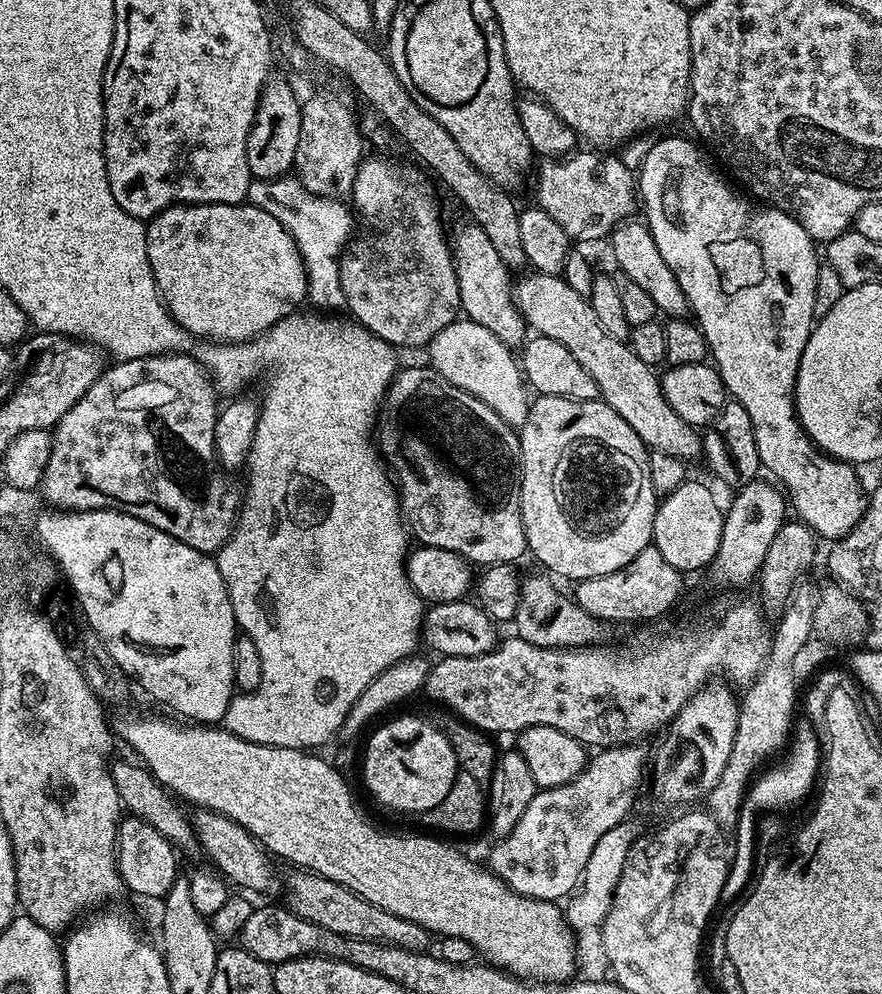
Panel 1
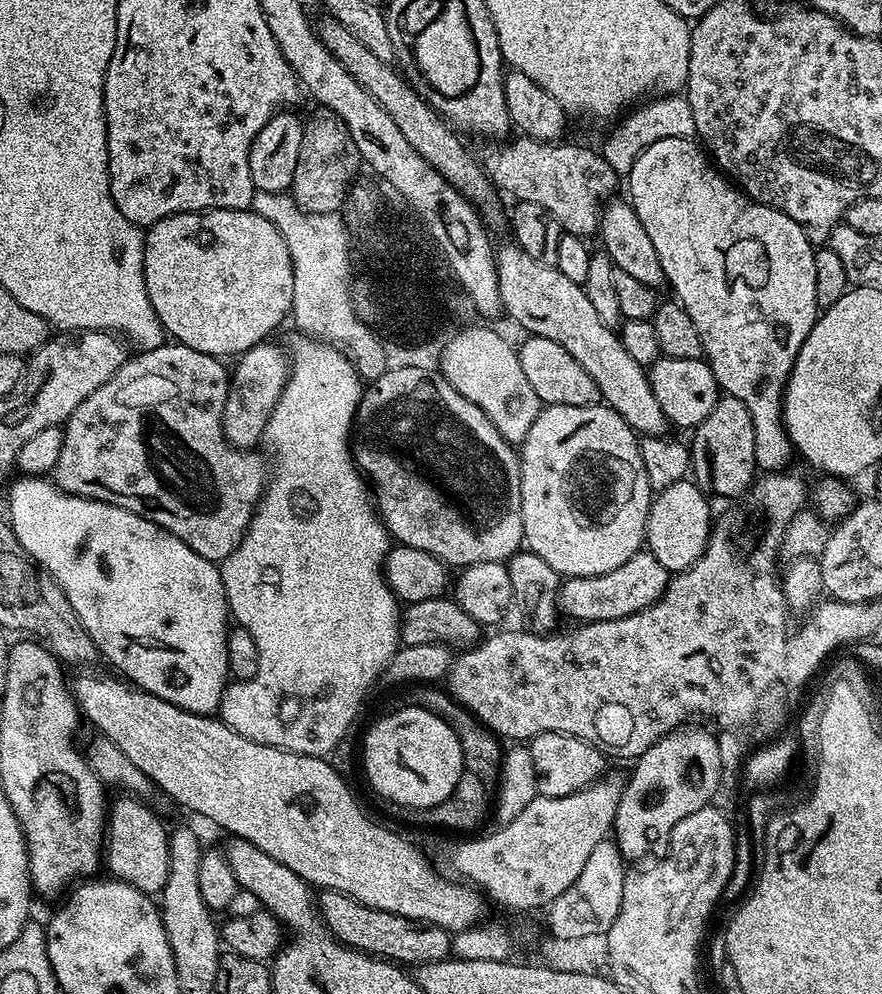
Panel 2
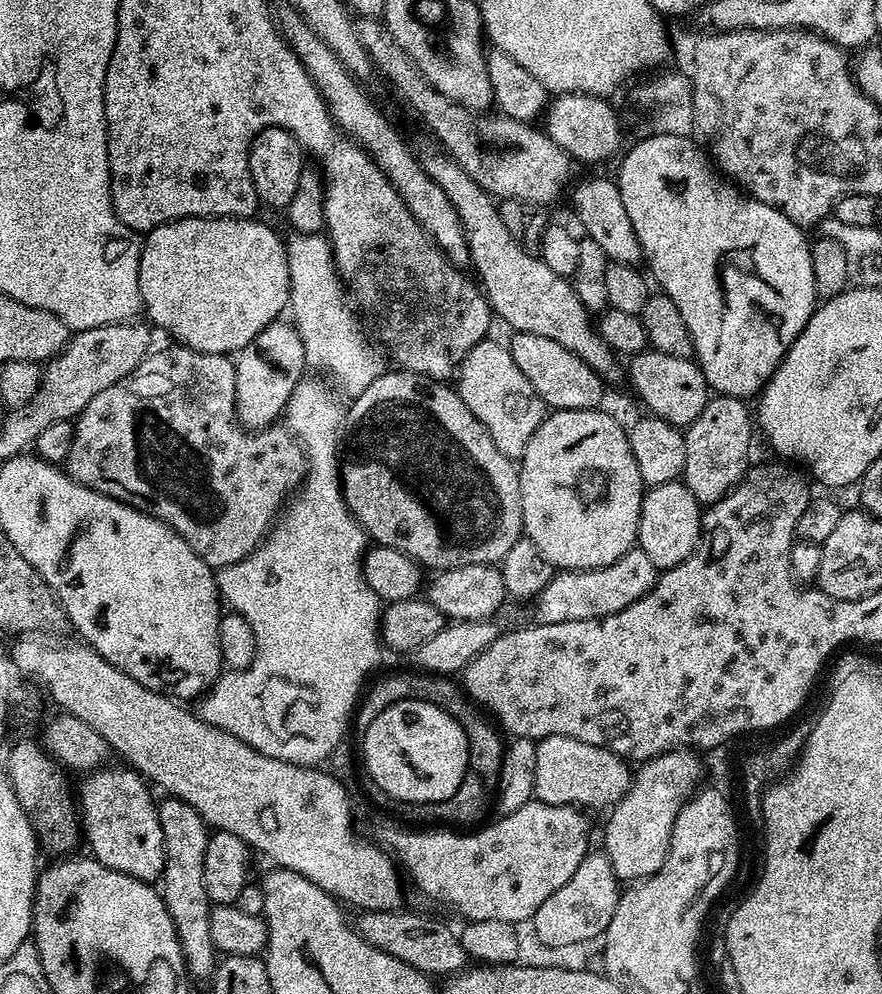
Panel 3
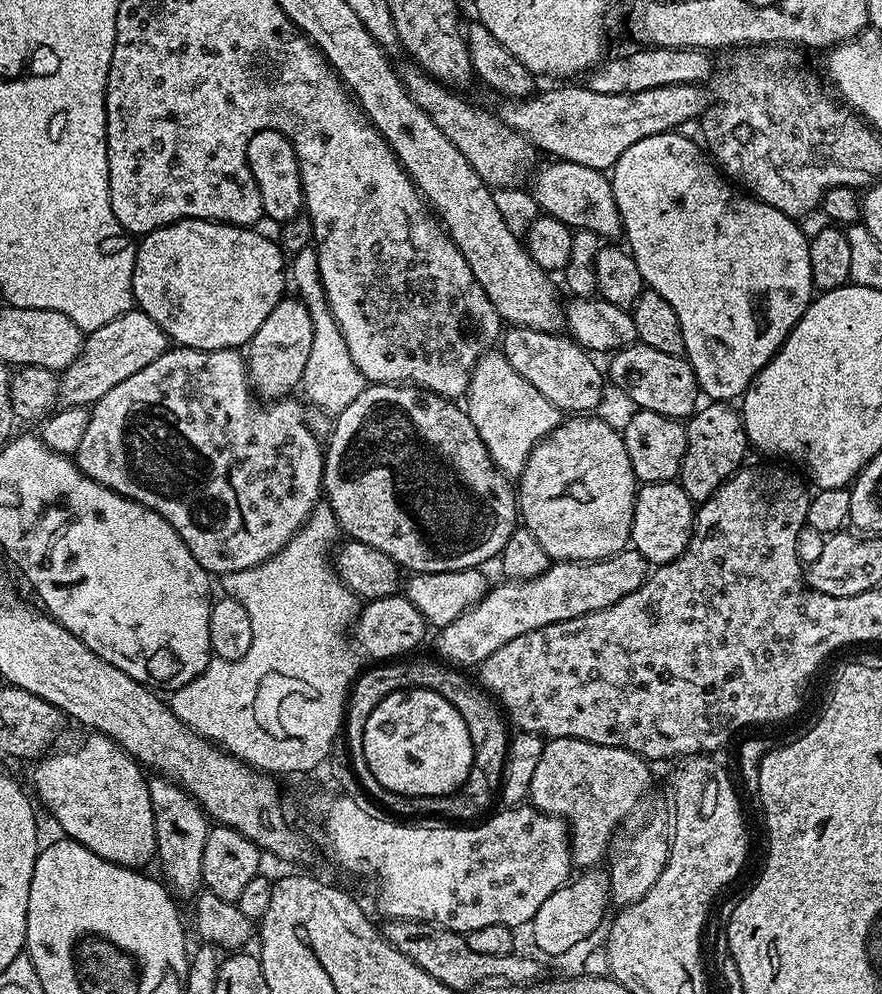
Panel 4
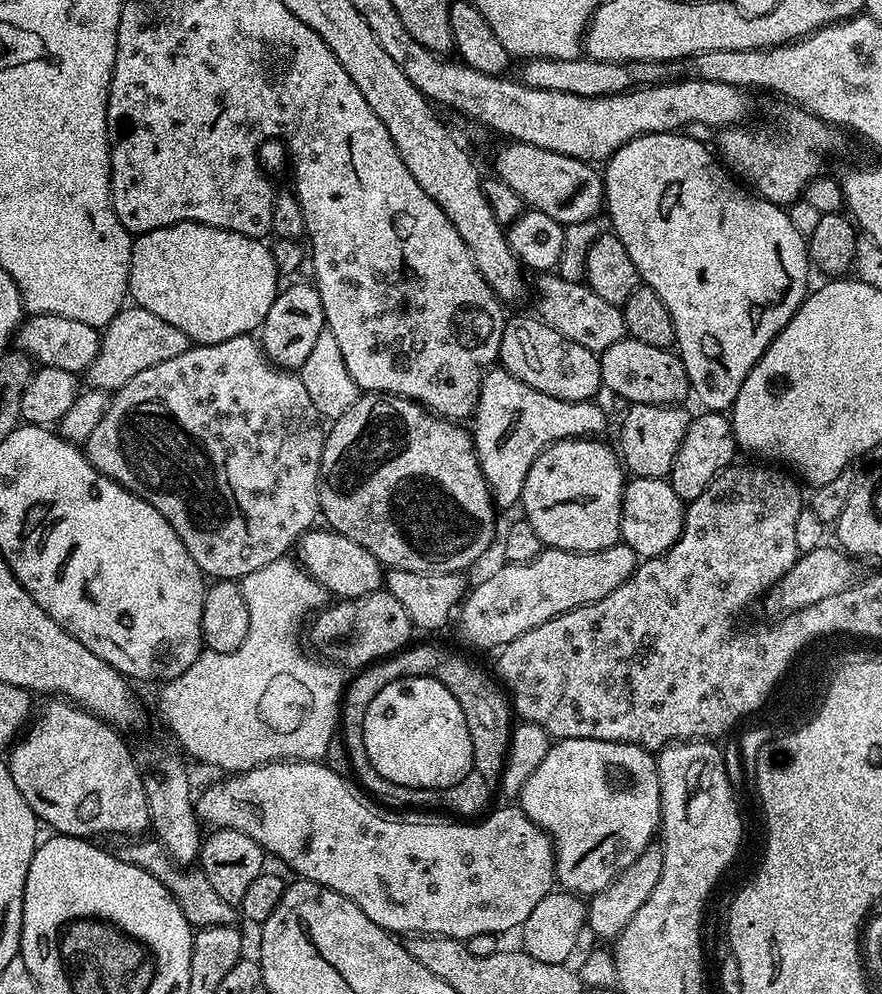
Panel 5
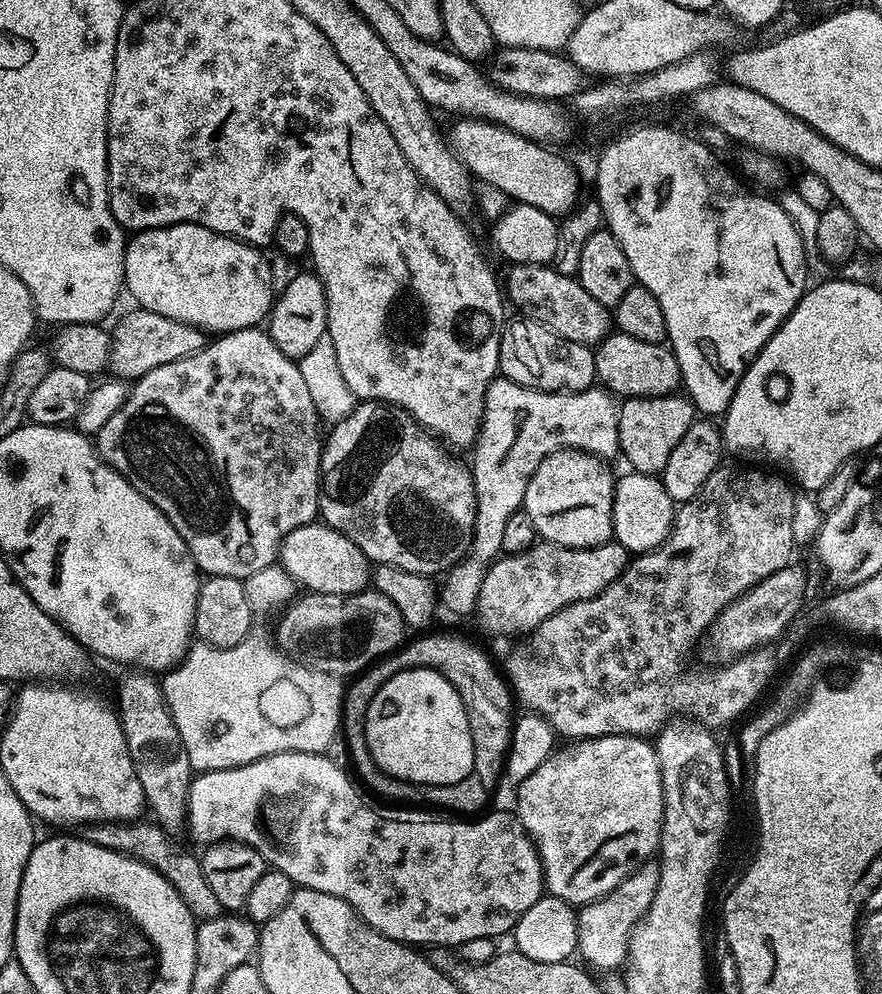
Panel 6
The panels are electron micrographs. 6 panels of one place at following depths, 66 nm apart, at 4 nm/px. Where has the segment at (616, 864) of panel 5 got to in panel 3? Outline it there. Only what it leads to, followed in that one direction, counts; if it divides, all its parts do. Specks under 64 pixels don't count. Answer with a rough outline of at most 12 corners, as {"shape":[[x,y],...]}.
{"shape":[[565,736],[536,745],[532,795],[607,809],[633,773],[608,748]]}

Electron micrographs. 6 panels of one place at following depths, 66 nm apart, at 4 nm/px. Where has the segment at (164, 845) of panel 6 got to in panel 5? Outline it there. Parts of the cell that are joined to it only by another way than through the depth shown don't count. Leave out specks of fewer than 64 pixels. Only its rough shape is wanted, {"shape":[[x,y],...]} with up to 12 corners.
{"shape":[[121,839],[114,855],[158,878],[199,930],[235,925],[199,867],[170,858],[159,840]]}

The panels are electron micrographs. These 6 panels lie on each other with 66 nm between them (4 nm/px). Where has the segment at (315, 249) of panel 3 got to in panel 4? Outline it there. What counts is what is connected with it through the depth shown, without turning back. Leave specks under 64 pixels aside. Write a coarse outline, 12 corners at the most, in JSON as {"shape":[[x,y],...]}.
{"shape":[[315,249],[293,255],[290,280],[314,337],[302,392],[339,413],[368,381],[325,298]]}

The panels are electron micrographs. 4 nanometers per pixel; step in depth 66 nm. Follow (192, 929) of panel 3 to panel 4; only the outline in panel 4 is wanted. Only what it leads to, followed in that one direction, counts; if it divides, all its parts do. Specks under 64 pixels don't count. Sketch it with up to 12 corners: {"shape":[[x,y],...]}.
{"shape":[[175,780],[148,781],[156,860],[173,893],[201,891],[209,817]]}

